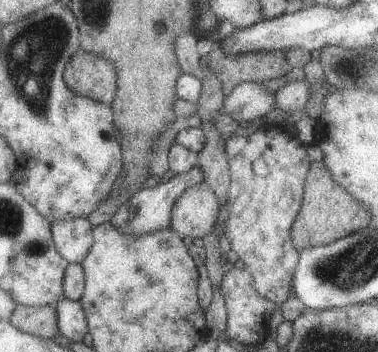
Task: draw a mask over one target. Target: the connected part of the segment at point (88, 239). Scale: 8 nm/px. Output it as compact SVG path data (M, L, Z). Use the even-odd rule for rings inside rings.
M85 218L52 222L57 249L70 264L82 264L95 245L94 225Z

